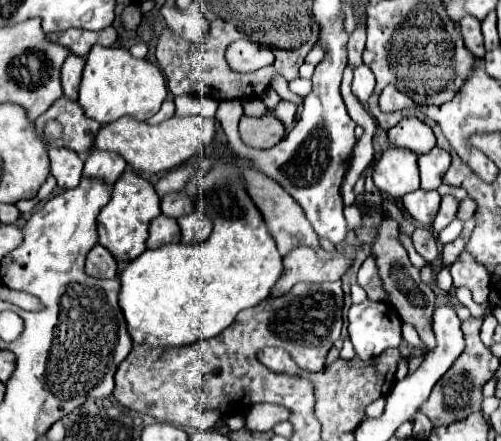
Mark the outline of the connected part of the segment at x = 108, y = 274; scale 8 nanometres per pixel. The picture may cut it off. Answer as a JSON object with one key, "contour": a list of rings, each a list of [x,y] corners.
{"contour":[[[96,244],[86,258],[86,274],[94,276],[94,278],[116,278],[116,260],[112,258],[112,254]]]}

